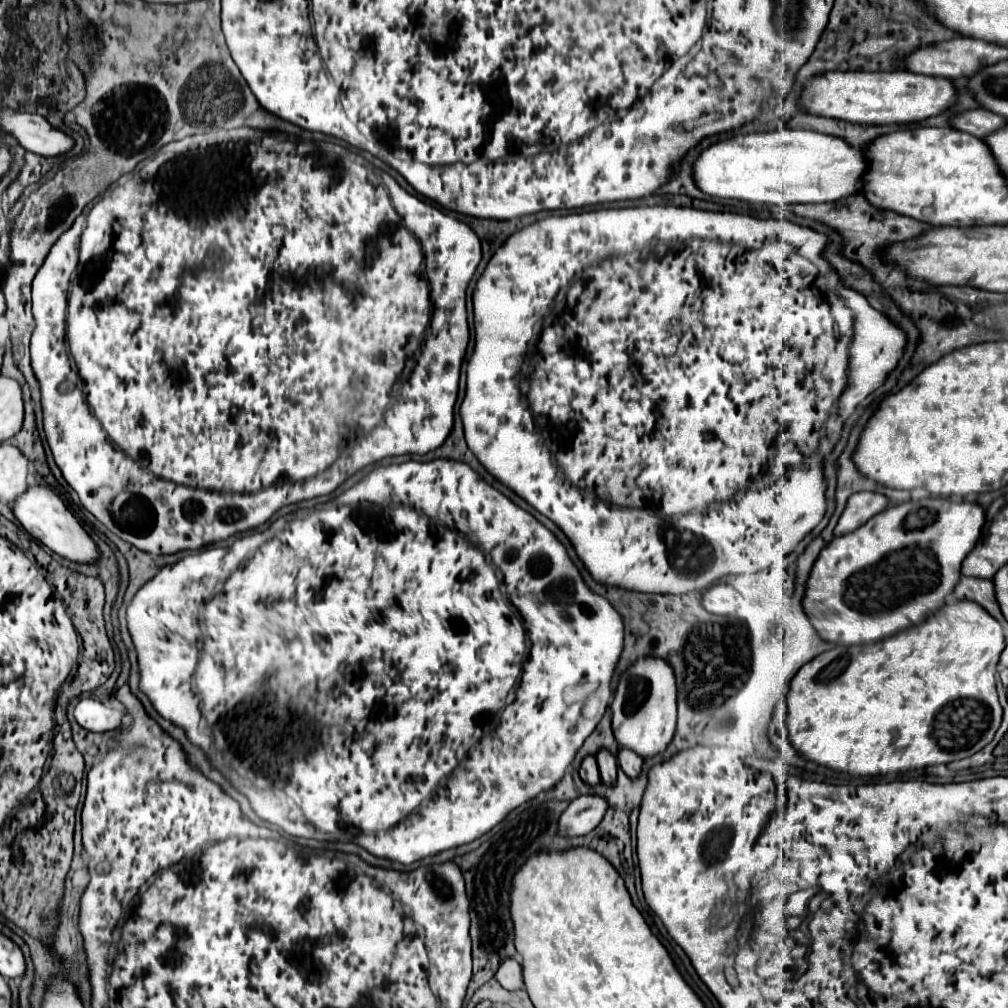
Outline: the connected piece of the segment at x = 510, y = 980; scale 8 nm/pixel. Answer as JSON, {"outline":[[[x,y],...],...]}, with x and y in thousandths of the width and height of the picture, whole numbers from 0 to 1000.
{"outline":[[[504,951],[496,957],[492,965],[494,975],[504,981],[504,983],[514,983],[520,981],[520,969],[518,969],[518,957],[514,951]]]}

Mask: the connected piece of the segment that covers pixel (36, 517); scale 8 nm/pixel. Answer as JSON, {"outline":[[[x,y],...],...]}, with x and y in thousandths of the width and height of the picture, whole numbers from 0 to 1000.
{"outline":[[[28,481],[28,485],[14,495],[12,509],[14,509],[16,517],[36,537],[44,539],[54,549],[58,549],[58,551],[62,551],[62,553],[65,553],[69,557],[75,557],[75,559],[93,559],[97,555],[97,545],[95,545],[93,537],[87,533],[87,529],[79,523],[75,513],[65,505],[62,495],[50,483]]]}

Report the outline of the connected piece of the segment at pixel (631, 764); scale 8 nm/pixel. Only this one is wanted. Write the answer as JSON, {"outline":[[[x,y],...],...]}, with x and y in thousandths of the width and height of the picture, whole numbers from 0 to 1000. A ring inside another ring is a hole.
{"outline":[[[615,743],[615,747],[613,747],[613,757],[615,757],[617,765],[619,765],[625,773],[633,773],[633,771],[635,771],[637,753],[633,753],[631,747],[621,745],[621,743]]]}

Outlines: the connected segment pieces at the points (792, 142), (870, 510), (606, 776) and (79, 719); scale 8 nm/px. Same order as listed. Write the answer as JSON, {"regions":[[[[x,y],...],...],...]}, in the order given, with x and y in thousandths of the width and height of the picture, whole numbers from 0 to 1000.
{"regions":[[[[772,128],[762,132],[742,132],[716,138],[698,148],[687,164],[690,186],[712,197],[732,197],[742,201],[817,201],[851,191],[859,160],[855,152],[839,140],[798,128]]],[[[863,487],[847,489],[841,495],[839,505],[837,505],[837,509],[831,515],[831,521],[827,525],[827,533],[839,531],[839,529],[851,525],[863,513],[867,513],[869,509],[873,509],[879,503],[881,503],[881,495],[877,491],[873,491],[873,489],[863,489]]],[[[595,745],[593,751],[591,751],[591,755],[593,755],[593,761],[595,761],[597,777],[609,779],[609,777],[611,777],[611,763],[613,763],[611,753],[609,753],[603,745]]],[[[79,693],[73,701],[73,713],[85,725],[113,725],[119,721],[121,709],[123,707],[111,705],[95,693]]]]}

